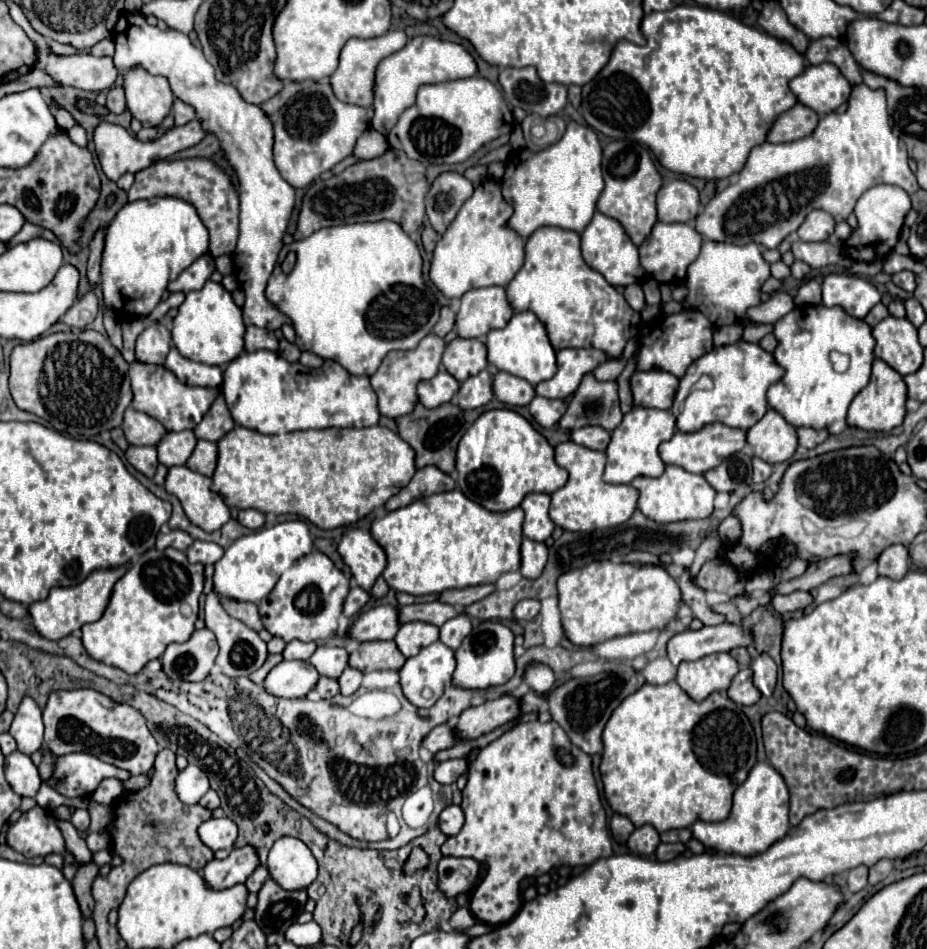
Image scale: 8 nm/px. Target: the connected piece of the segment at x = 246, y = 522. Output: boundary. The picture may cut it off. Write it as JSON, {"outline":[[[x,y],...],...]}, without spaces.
{"outline":[[[240,510],[238,512],[238,522],[250,530],[258,530],[264,526],[264,514],[260,510]]]}

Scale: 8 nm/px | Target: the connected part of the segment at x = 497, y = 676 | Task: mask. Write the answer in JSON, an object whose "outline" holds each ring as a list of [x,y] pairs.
{"outline":[[[480,622],[478,628],[472,630],[472,634],[462,642],[462,646],[456,650],[456,670],[454,670],[454,684],[460,684],[460,688],[470,690],[486,690],[490,686],[506,684],[514,676],[514,634],[510,628],[506,628],[500,622]]]}

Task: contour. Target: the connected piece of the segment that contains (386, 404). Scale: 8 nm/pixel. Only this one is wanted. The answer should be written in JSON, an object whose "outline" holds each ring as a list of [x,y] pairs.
{"outline":[[[428,334],[416,350],[398,350],[398,352],[390,352],[380,368],[370,376],[370,384],[374,388],[374,392],[378,394],[378,408],[382,412],[382,416],[388,416],[388,418],[396,418],[396,416],[404,416],[408,412],[412,412],[412,408],[416,406],[418,402],[418,396],[416,396],[416,384],[420,380],[428,380],[432,378],[436,372],[438,372],[438,366],[440,366],[440,360],[442,360],[442,352],[444,352],[444,342],[442,338],[438,338],[436,334]]]}

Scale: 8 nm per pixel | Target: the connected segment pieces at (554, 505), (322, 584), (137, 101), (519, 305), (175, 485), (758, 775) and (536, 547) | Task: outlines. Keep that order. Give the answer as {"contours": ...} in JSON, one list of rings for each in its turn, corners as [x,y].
{"contours":[[[[562,442],[554,448],[554,460],[568,470],[568,482],[550,498],[550,520],[568,532],[592,532],[622,524],[636,510],[638,492],[630,484],[606,484],[602,480],[606,454],[574,442]]],[[[312,550],[308,556],[296,560],[296,564],[292,564],[292,568],[288,568],[288,572],[284,572],[284,576],[278,580],[272,596],[266,596],[258,604],[264,628],[284,642],[310,642],[334,636],[348,590],[348,578],[330,562],[328,556]]],[[[132,68],[124,72],[124,90],[128,110],[144,128],[158,126],[172,110],[174,94],[168,80],[162,76],[152,76],[142,68]]],[[[544,226],[538,228],[524,248],[524,264],[506,286],[514,312],[530,310],[544,324],[554,350],[596,348],[608,358],[620,358],[624,346],[640,330],[640,312],[632,310],[604,276],[588,268],[580,256],[580,234]]],[[[170,466],[164,482],[166,492],[180,500],[188,520],[206,532],[214,532],[230,520],[228,506],[210,490],[210,484],[208,476],[200,476],[186,466]]],[[[756,762],[748,772],[748,778],[734,792],[730,816],[722,822],[698,820],[692,826],[692,836],[700,840],[706,848],[724,854],[752,856],[756,852],[764,852],[764,848],[772,846],[788,832],[788,802],[790,794],[782,774],[770,762]]],[[[524,538],[520,546],[520,574],[528,580],[534,580],[544,570],[548,560],[548,548],[542,542],[534,542]]]]}

